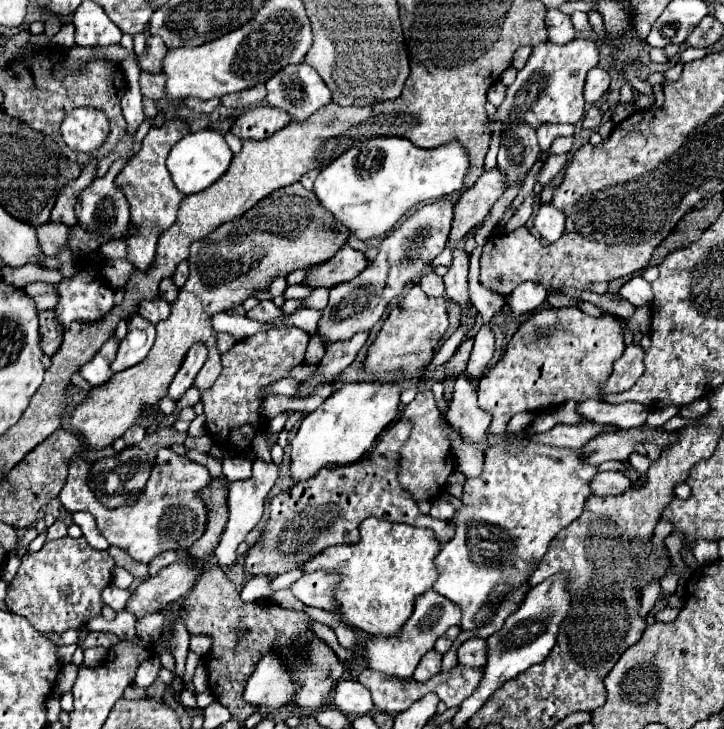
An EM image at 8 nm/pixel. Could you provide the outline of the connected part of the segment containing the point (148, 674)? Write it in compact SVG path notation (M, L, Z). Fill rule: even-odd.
M152 656L152 658L148 658L146 662L140 664L140 668L136 672L136 678L134 678L134 684L142 686L142 688L148 688L156 680L158 672L160 672L160 658Z

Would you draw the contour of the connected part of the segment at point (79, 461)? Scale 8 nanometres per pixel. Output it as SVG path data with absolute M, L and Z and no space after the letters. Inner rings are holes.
M170 448L158 450L156 464L152 466L152 474L142 490L142 496L136 500L136 504L120 506L114 510L104 508L92 494L88 486L90 466L92 464L80 454L74 454L70 458L68 480L58 494L58 500L70 512L92 512L102 536L112 546L124 548L134 560L148 564L154 556L158 556L164 550L188 550L206 532L208 510L198 492L208 488L212 476L202 464L192 462L188 456L180 456Z

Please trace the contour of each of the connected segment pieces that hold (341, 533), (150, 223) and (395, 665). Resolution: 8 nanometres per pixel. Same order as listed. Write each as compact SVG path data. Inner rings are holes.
M396 420L384 434L382 442L374 446L370 458L362 458L360 462L336 466L336 468L322 468L316 476L294 484L290 490L278 494L270 502L270 520L264 528L264 540L250 548L244 558L246 570L256 574L280 576L292 568L300 568L304 560L310 556L320 554L324 548L334 544L356 544L360 542L358 526L364 518L376 516L390 522L408 522L412 526L430 528L436 532L440 544L448 542L454 536L452 522L436 520L426 516L418 510L412 500L410 492L404 492L402 484L398 482L398 464L400 464L400 450L404 448L412 430L410 420ZM286 544L288 552L282 552L280 546Z
M176 118L166 122L162 128L152 126L150 132L142 140L140 152L124 166L124 170L114 180L114 184L124 192L124 196L128 198L128 204L130 204L132 232L126 236L126 246L128 246L126 260L142 272L154 260L158 236L176 222L176 212L184 198L184 194L174 186L170 172L166 170L166 156L168 156L170 148L180 138L184 138L188 132L190 132L190 126L184 120L176 120Z
M428 590L426 594L416 598L416 606L414 606L414 614L412 618L406 622L404 630L400 636L396 638L384 638L384 636L372 636L370 640L366 640L360 648L364 662L368 668L378 670L386 676L396 676L396 678L412 678L412 672L416 670L420 658L434 648L434 642L450 628L450 626L458 626L462 618L462 610L448 598L440 596L434 590Z

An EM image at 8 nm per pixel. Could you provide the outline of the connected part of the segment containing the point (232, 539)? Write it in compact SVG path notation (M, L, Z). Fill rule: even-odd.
M254 460L252 478L238 480L238 482L230 482L230 490L228 490L228 512L230 512L230 518L228 518L228 524L226 524L226 528L222 532L220 544L214 550L214 556L216 556L218 566L224 568L224 566L232 566L236 562L236 558L238 558L236 548L246 540L248 532L254 530L256 524L260 522L260 518L264 514L266 496L272 490L276 478L278 478L278 466L274 462L272 464L266 464L262 460Z

